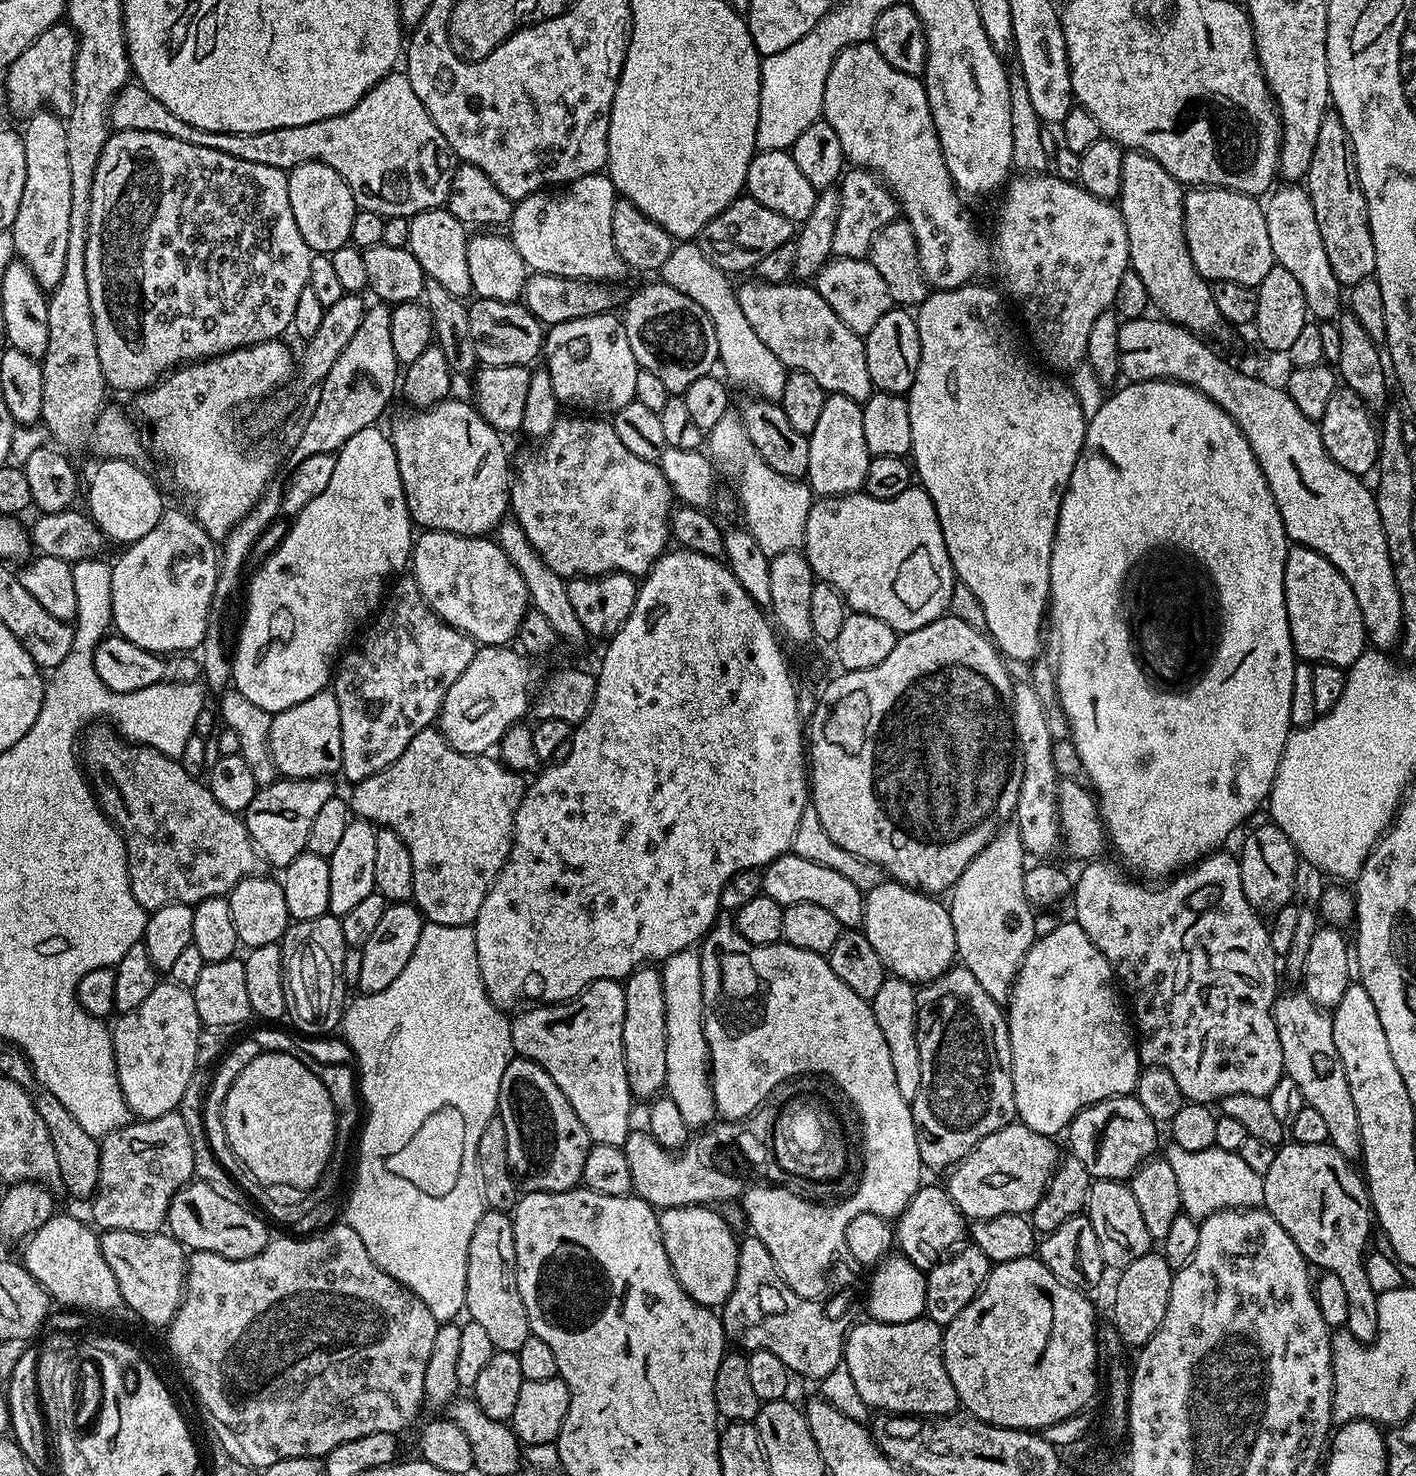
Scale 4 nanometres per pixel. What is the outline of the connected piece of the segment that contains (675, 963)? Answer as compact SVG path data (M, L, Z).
M695 947L684 948L663 961L660 990L666 998L666 1095L677 1104L682 1122L707 1126L717 1119L718 1113L712 1097L708 1043L704 1033L702 962Z

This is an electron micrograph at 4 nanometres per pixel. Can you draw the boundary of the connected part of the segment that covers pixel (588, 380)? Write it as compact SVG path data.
M613 313L553 324L542 350L557 400L574 410L614 414L637 397L640 367L630 349L623 321Z

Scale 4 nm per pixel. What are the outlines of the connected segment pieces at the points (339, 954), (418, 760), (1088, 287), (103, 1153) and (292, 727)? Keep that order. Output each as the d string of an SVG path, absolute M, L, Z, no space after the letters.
M325 914L318 918L289 923L282 941L282 951L286 957L286 987L290 997L290 1012L291 1015L296 1015L295 1031L305 1032L308 1036L324 1036L335 1028L337 1031L341 1027L346 1007L346 985L342 974L346 945L339 919Z
M433 726L418 730L414 738L410 738L410 746L402 750L402 754L386 770L358 782L351 789L350 808L359 819L368 820L370 823L382 828L394 830L406 842L406 850L410 850L410 858L414 862L414 890L412 891L412 900L420 910L420 915L430 924L441 924L442 926L462 926L463 924L475 925L478 910L482 910L482 902L486 902L486 894L490 886L496 880L497 874L504 869L504 861L508 859L512 849L512 827L518 806L522 802L526 791L526 780L519 772L512 768L507 768L499 759L491 755L467 756L458 750L451 748L446 742L446 738L440 732L439 727Z
M1020 174L1016 177L1009 179L1003 189L1004 201L996 220L996 245L992 248L996 272L1004 283L1007 299L1020 303L1028 332L1041 358L1052 367L1049 369L1073 370L1085 363L1094 318L1112 308L1118 294L1118 282L1122 282L1122 274L1129 271L1124 219L1113 201L1099 200L1080 184L1071 184L1054 174Z
M179 1111L162 1114L153 1120L130 1122L125 1128L103 1137L99 1146L100 1178L90 1200L95 1227L160 1232L168 1223L172 1199L187 1184L193 1183L196 1174L190 1130L186 1130L186 1122Z
M325 690L275 713L270 722L269 752L281 777L309 780L315 776L331 777L342 766L342 722L338 714L336 693Z

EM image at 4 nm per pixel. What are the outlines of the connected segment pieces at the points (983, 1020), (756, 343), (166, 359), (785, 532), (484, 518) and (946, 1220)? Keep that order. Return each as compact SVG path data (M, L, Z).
M953 966L948 971L930 984L923 985L916 993L916 1037L918 1038L918 1054L922 1054L922 1086L918 1086L918 1094L910 1101L912 1106L912 1117L914 1118L914 1126L916 1127L916 1137L918 1138L918 1154L920 1155L921 1165L925 1169L933 1168L934 1171L943 1173L945 1170L951 1170L970 1155L974 1150L974 1146L978 1146L978 1142L982 1142L982 1138L986 1138L986 1134L994 1134L994 1130L1002 1130L1002 1126L1013 1123L1017 1119L1016 1107L1014 1106L1014 1086L1012 1085L1012 1055L1010 1054L1010 1038L1008 1037L1008 1021L1006 1012L1001 1005L994 1002L994 998L990 998L990 994L986 994L986 990L982 990L982 986L978 986L974 974L970 974L970 970L966 970L962 966Z
M676 242L670 250L670 258L662 262L658 276L663 283L678 290L678 294L686 294L686 298L698 302L698 306L706 310L714 326L714 334L718 338L718 360L722 368L724 364L725 370L728 371L727 379L733 385L749 384L760 391L757 393L763 399L778 402L782 398L789 369L785 368L782 362L778 362L778 358L774 358L774 354L770 354L769 348L762 343L762 338L754 334L746 314L742 314L742 306L738 306L734 284L728 281L731 280L729 273L714 266L714 262L710 262L710 258L702 254L699 243Z
M134 129L113 131L98 158L90 194L86 238L86 284L90 286L90 310L94 314L98 362L102 362L105 385L109 389L121 388L124 392L135 393L137 390L151 388L169 370L198 360L207 360L210 356L220 356L235 348L283 337L283 332L287 333L292 327L298 298L302 298L302 290L308 287L313 255L298 230L298 222L294 222L294 210L290 210L290 190L285 169L258 166L258 162L246 162L242 158L222 154L222 150L191 145L190 142L179 141L166 134Z
M729 410L706 436L706 452L717 465L725 464L736 475L736 496L744 511L743 527L762 546L769 558L797 551L804 543L806 518L812 509L814 493L807 483L774 474L748 440L739 415Z
M449 398L432 408L400 412L392 420L390 435L413 525L483 537L509 515L510 468L508 472L508 452L500 441L501 433L468 404Z
M925 1183L914 1194L914 1198L910 1198L906 1210L902 1210L902 1214L894 1220L894 1240L898 1248L900 1244L899 1251L914 1267L921 1270L939 1264L946 1254L951 1253L961 1243L959 1240L963 1236L965 1239L966 1218L958 1210L958 1206L954 1206L941 1185L939 1188L936 1184Z

